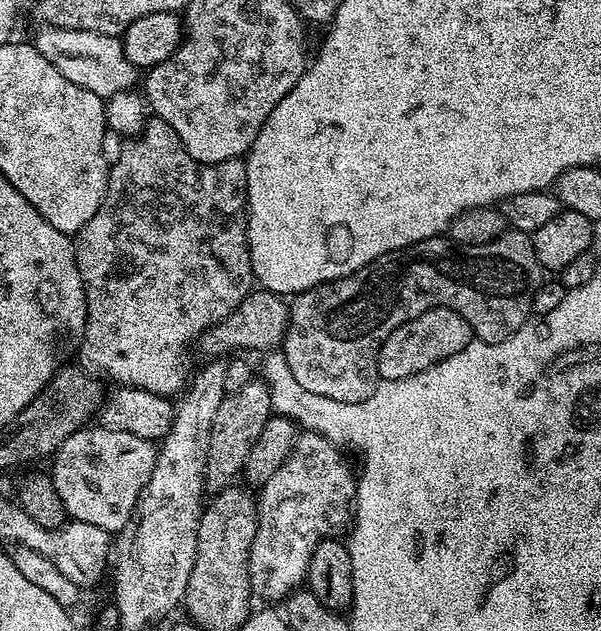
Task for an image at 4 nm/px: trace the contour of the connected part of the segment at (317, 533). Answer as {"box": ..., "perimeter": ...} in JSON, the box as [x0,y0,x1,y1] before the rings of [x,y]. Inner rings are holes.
{"box":[248,431,357,601],"perimeter":[[[305,431],[297,437],[287,461],[261,485],[257,499],[259,520],[248,555],[248,577],[255,597],[283,601],[305,581],[317,546],[349,529],[357,479],[341,452],[320,433]]]}

